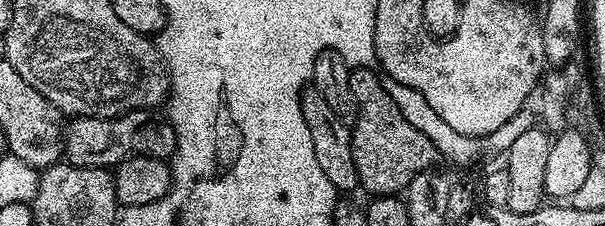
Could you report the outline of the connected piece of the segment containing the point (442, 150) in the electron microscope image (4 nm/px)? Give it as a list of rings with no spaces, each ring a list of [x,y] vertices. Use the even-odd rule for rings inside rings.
[[[385,79],[384,89],[394,98],[398,110],[402,113],[402,118],[406,118],[406,122],[410,122],[410,126],[414,126],[414,130],[426,134],[426,138],[430,138],[430,142],[443,159],[445,156],[446,159],[453,160],[456,164],[472,164],[480,155],[492,156],[495,152],[507,153],[508,148],[514,146],[514,141],[525,130],[530,130],[534,126],[531,114],[528,113],[528,110],[522,110],[518,114],[514,114],[514,118],[510,118],[510,122],[498,126],[498,130],[494,130],[489,136],[458,134],[458,130],[454,130],[446,122],[442,122],[442,118],[438,118],[438,113],[430,107],[430,102],[426,102],[426,98],[422,98],[422,94],[410,90],[410,86],[402,86],[402,82],[397,80]]]

